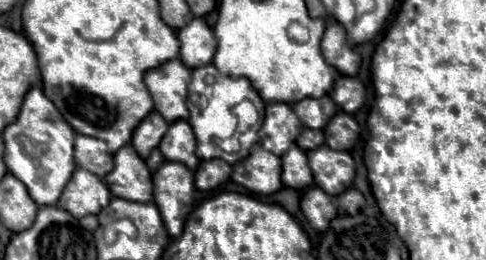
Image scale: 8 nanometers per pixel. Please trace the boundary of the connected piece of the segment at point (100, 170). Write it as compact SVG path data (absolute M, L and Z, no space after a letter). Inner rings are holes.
M87 135L75 137L75 161L97 177L105 177L113 169L113 155L107 153L105 141Z

